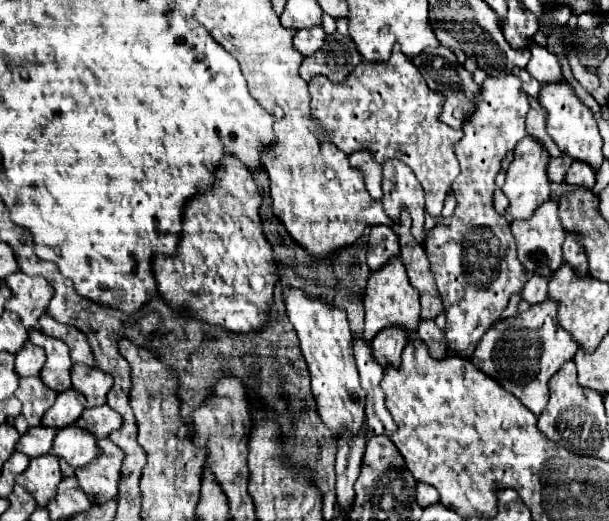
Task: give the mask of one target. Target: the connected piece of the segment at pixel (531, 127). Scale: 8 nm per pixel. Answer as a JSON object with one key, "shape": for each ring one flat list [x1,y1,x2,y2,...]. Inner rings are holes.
{"shape":[[529,98,531,110,527,112,526,116,526,132,529,136,533,136,533,138,537,138,541,144,543,144,543,148,547,150,547,154,549,156,559,156,561,152,559,152,559,148,555,148,555,142,547,136,547,132,545,132,545,114,543,114,543,110,541,110,541,106,539,106,539,102,536,98]]}

